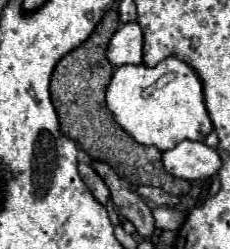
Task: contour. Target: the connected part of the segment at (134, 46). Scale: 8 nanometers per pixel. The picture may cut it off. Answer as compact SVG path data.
M136 22L122 24L108 42L108 62L114 68L124 64L142 64L142 42L142 30Z

